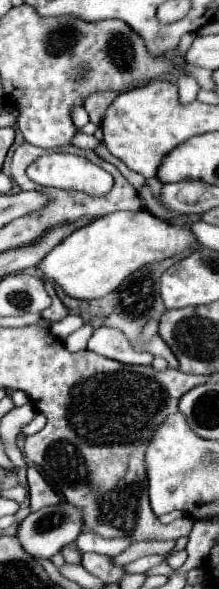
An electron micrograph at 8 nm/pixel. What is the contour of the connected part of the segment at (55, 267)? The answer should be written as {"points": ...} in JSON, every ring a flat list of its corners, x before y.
{"points":[[148,210,112,212,66,236,38,264,38,268,48,280,60,284,68,296,94,300,104,298,106,294,116,290,122,280,126,280,138,268,162,262,172,256,182,256,186,250,194,250,194,246,198,246,198,240,190,230,172,226,152,216]]}

